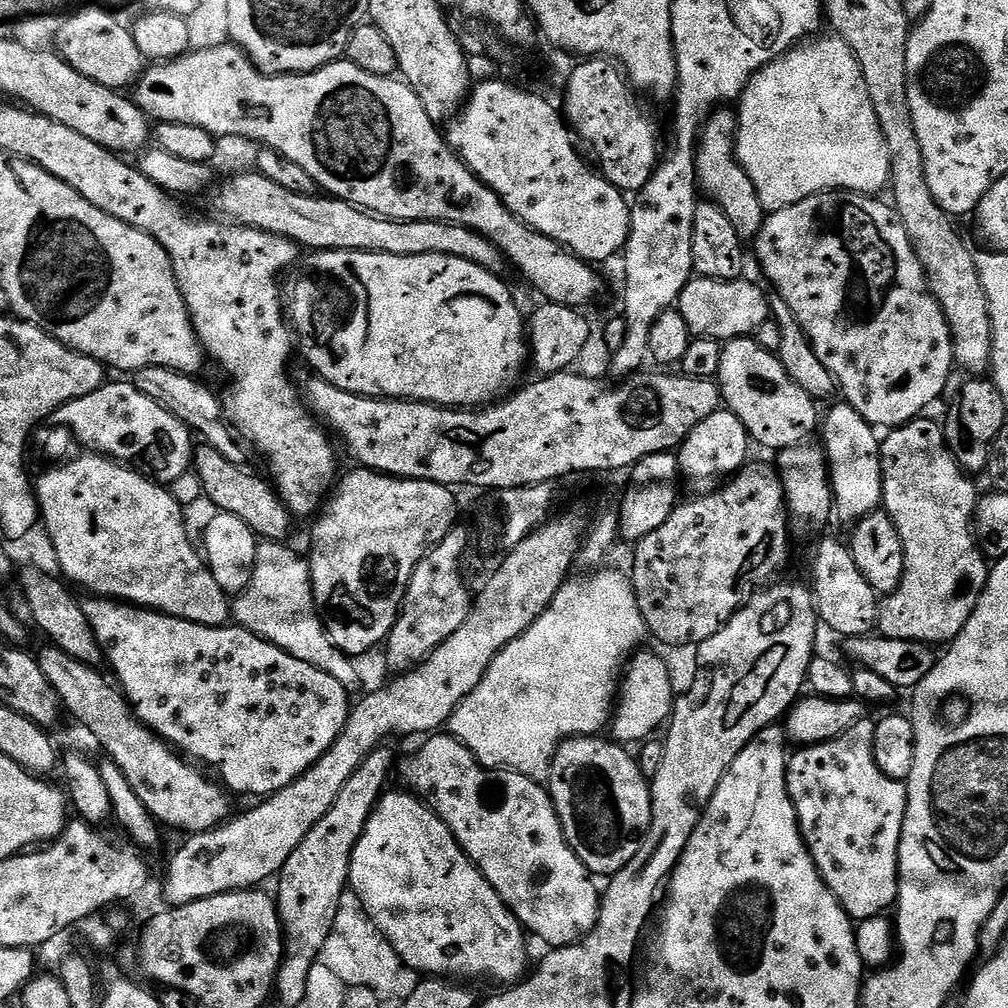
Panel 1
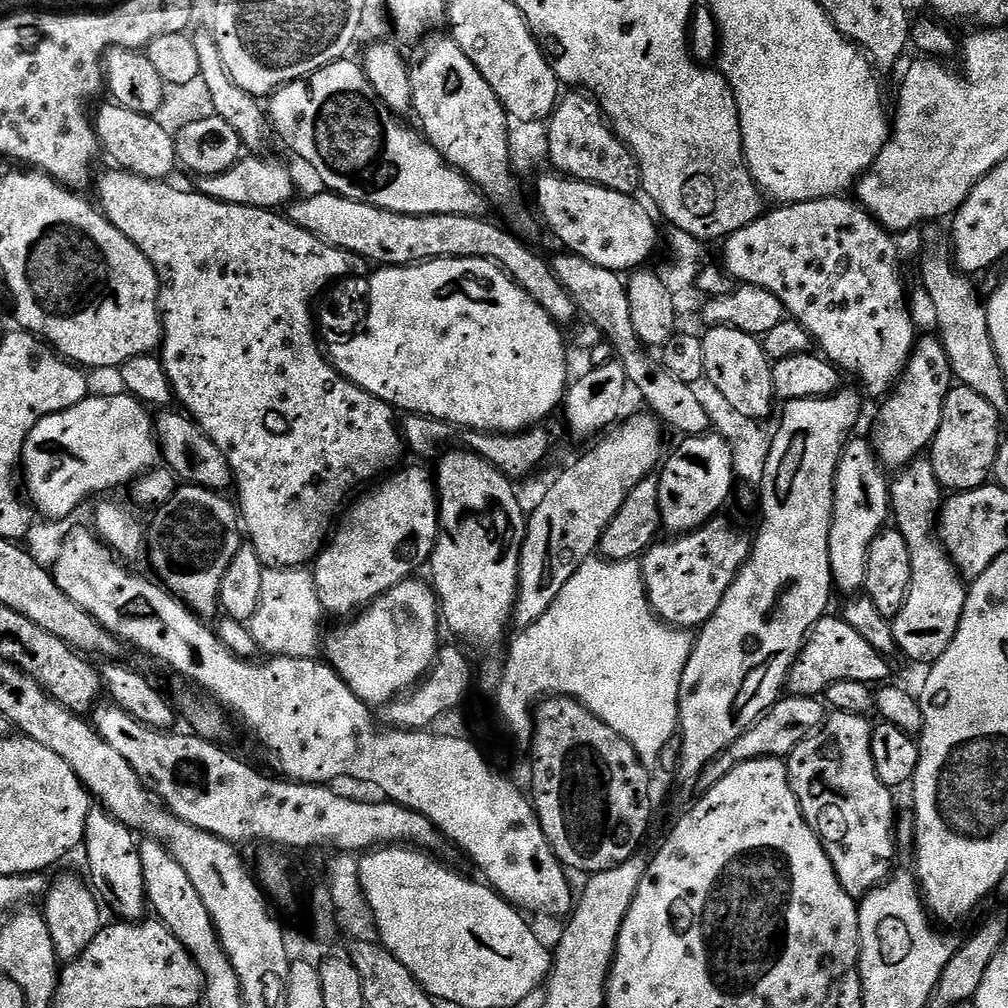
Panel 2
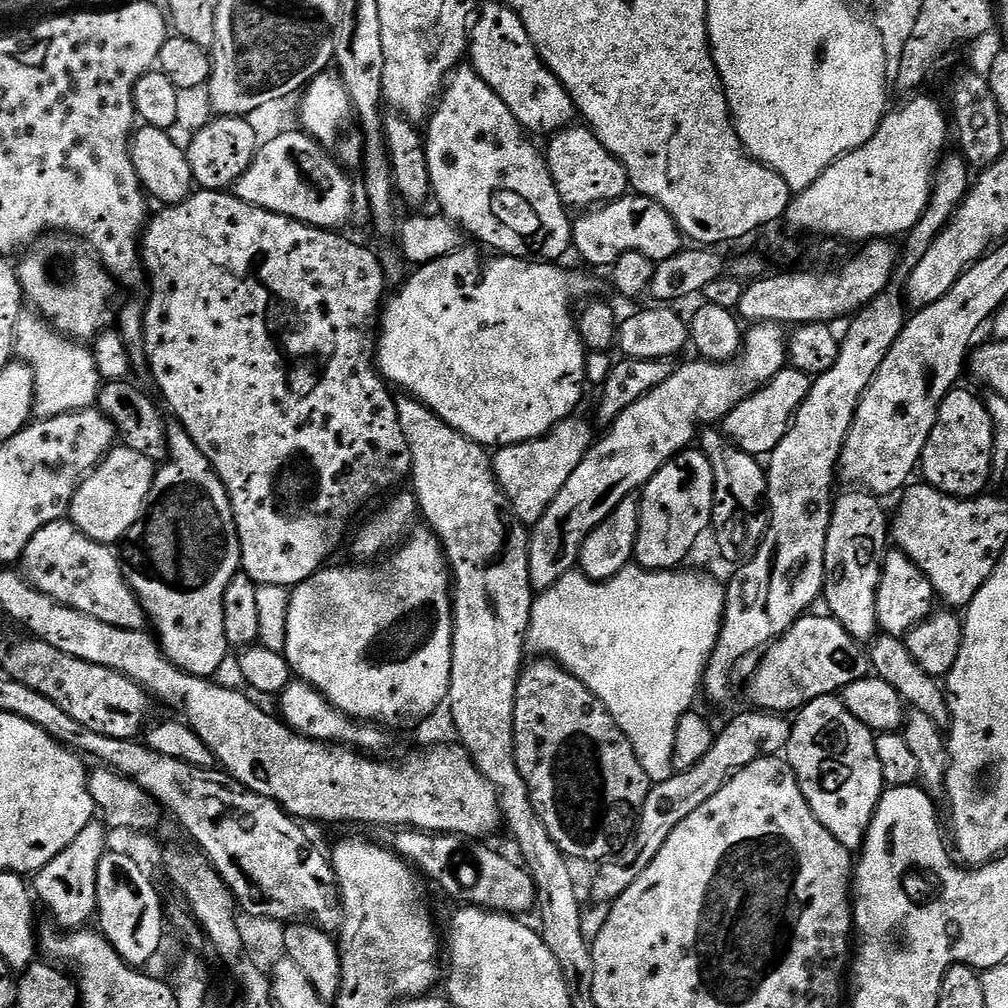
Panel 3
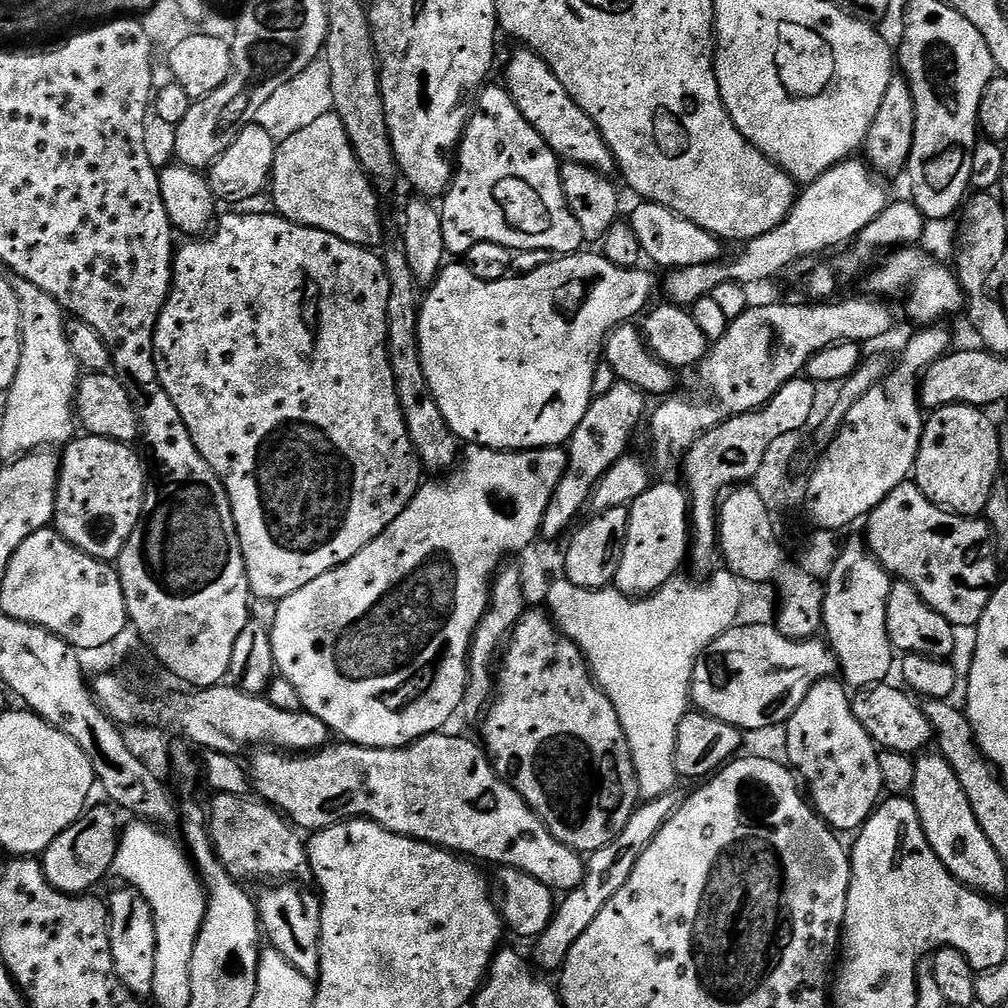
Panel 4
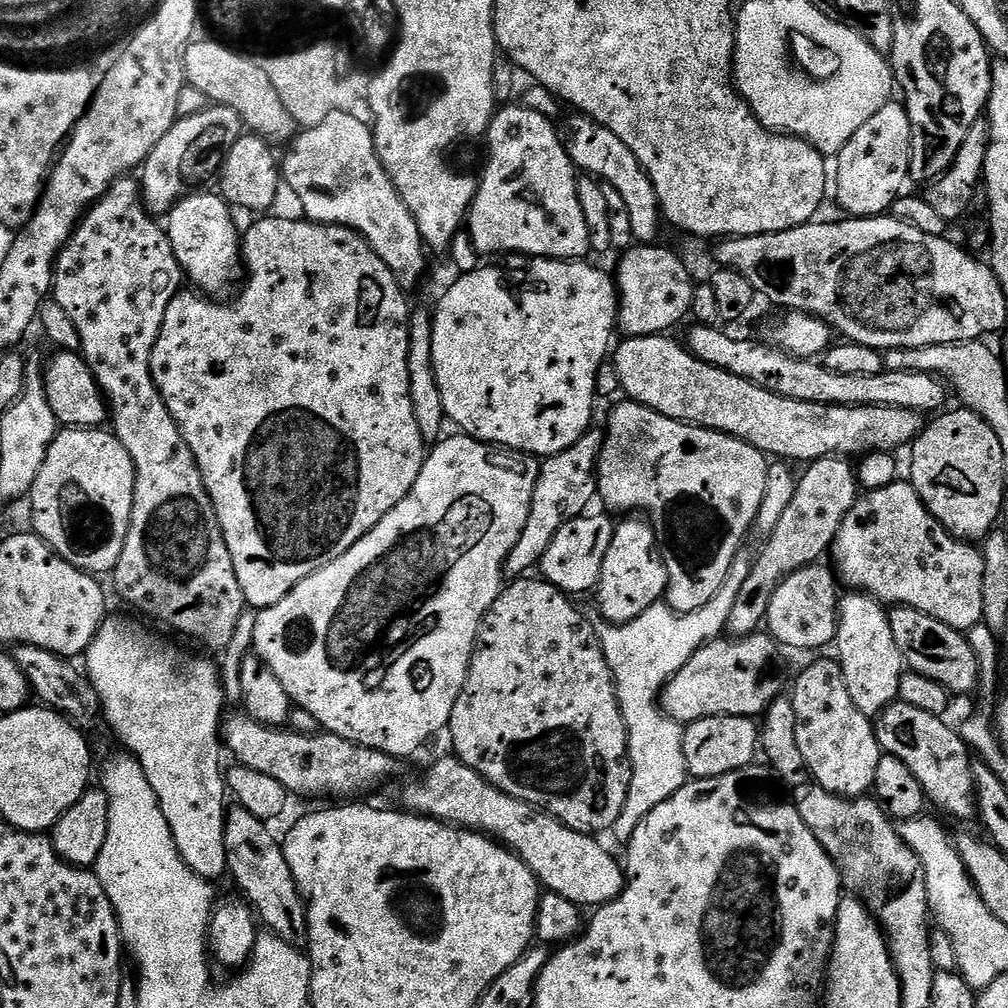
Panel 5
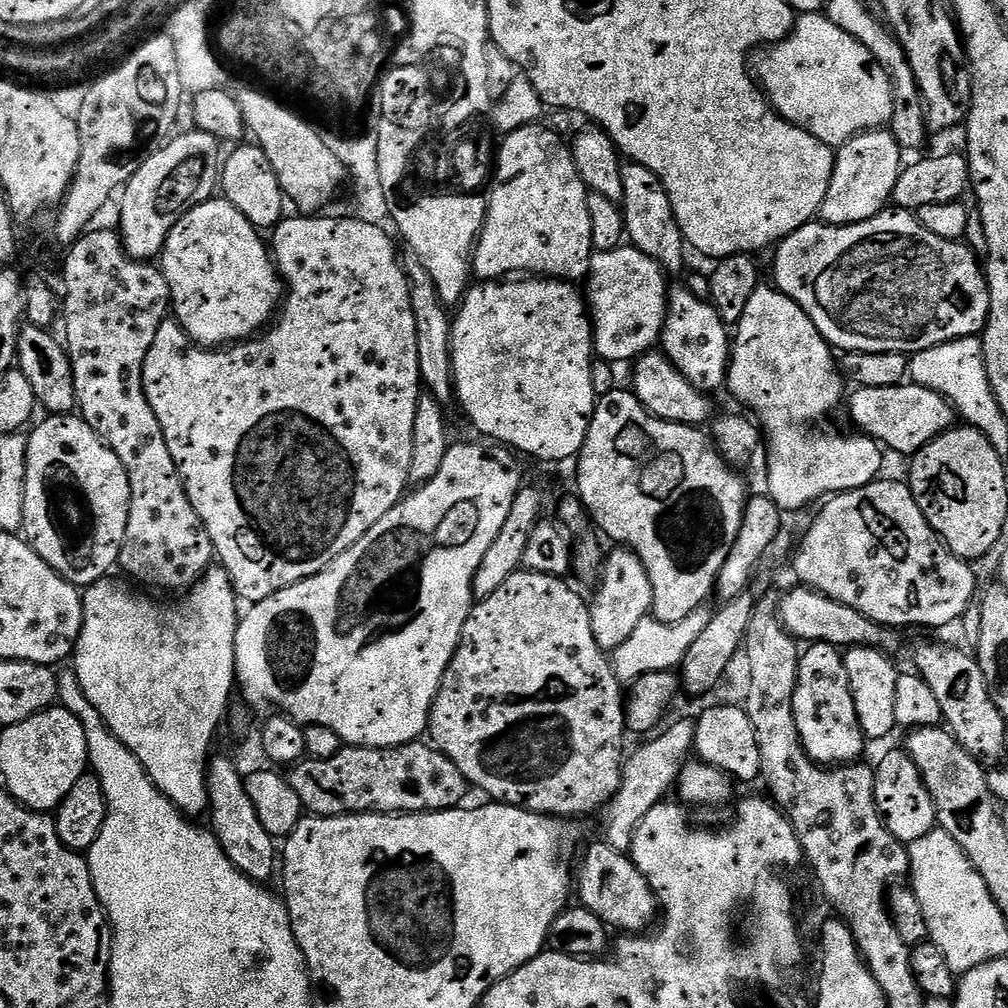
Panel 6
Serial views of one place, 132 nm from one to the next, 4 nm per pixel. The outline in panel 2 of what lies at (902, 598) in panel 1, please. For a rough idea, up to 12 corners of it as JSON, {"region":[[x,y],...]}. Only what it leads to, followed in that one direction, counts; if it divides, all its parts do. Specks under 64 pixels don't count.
{"region":[[931,459],[890,484],[910,550],[896,648],[923,666],[954,642],[968,588],[940,542]]}

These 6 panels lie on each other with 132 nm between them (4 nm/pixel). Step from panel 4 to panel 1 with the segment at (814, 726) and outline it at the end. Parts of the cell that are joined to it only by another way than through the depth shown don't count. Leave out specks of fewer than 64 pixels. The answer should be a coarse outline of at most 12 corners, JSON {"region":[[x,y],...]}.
{"region":[[876,720],[791,753],[788,793],[853,921],[895,905],[908,785]]}

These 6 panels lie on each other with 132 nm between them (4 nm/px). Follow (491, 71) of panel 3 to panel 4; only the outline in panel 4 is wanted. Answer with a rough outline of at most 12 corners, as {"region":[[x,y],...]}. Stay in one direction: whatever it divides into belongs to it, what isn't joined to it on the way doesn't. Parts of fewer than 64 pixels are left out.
{"region":[[520,46],[502,84],[561,161],[616,159],[550,66]]}

